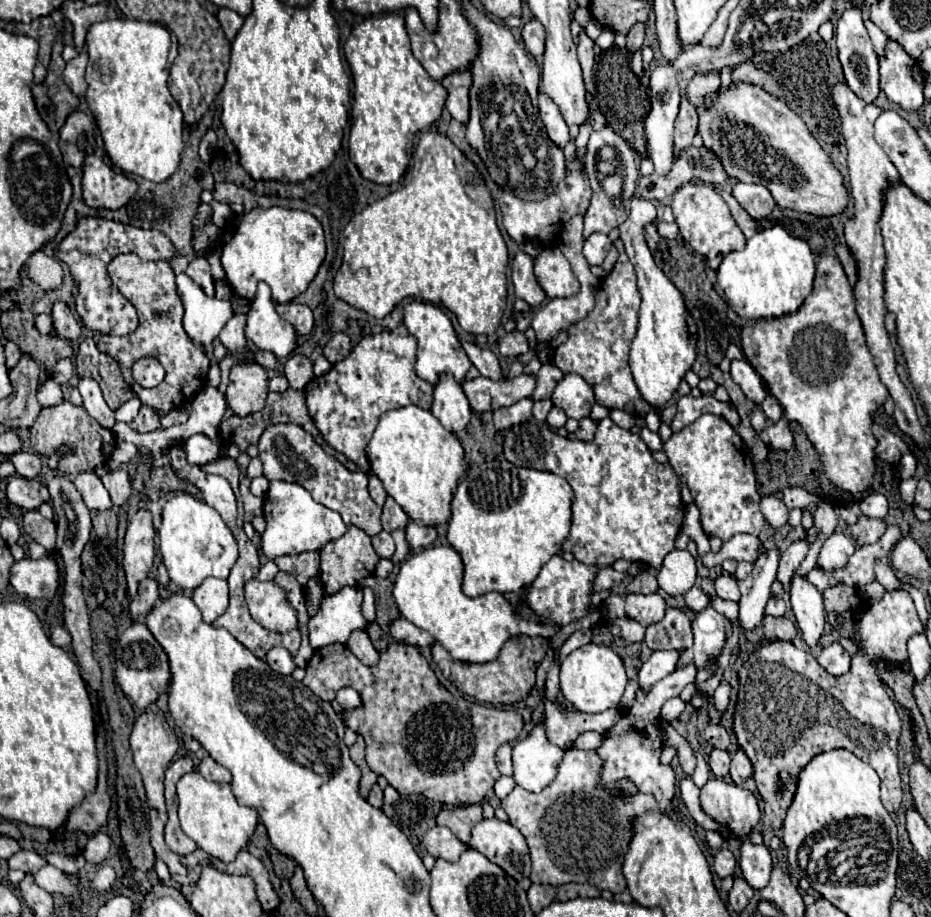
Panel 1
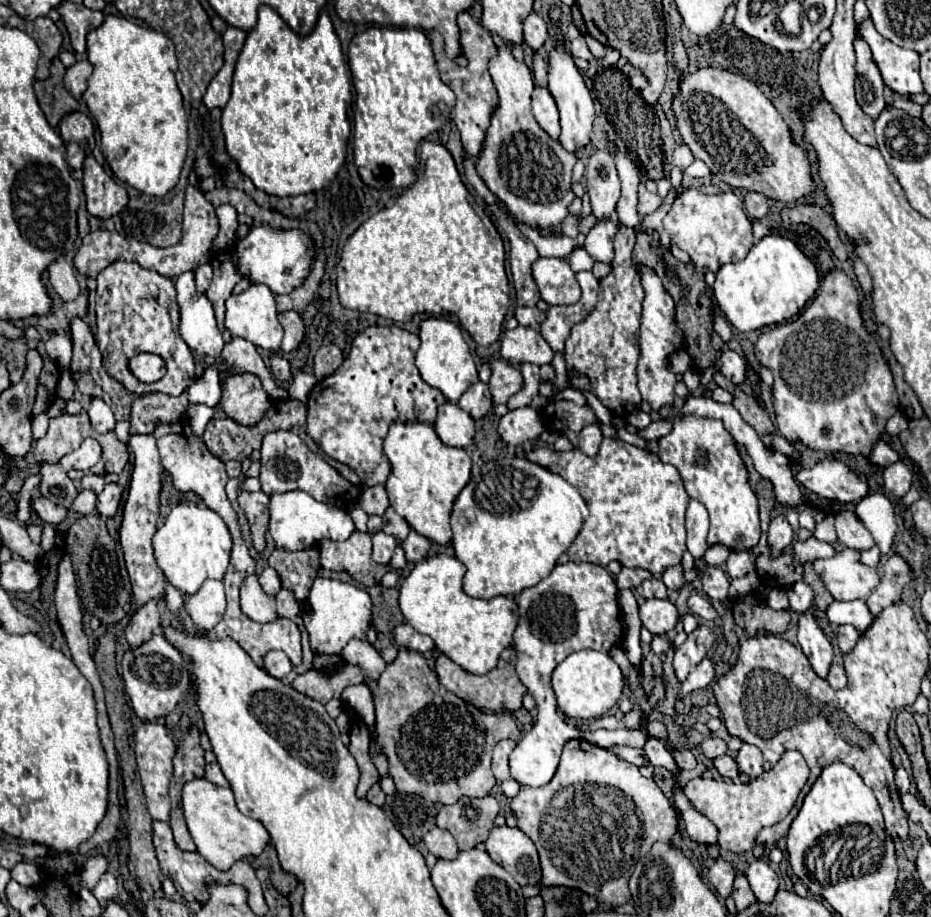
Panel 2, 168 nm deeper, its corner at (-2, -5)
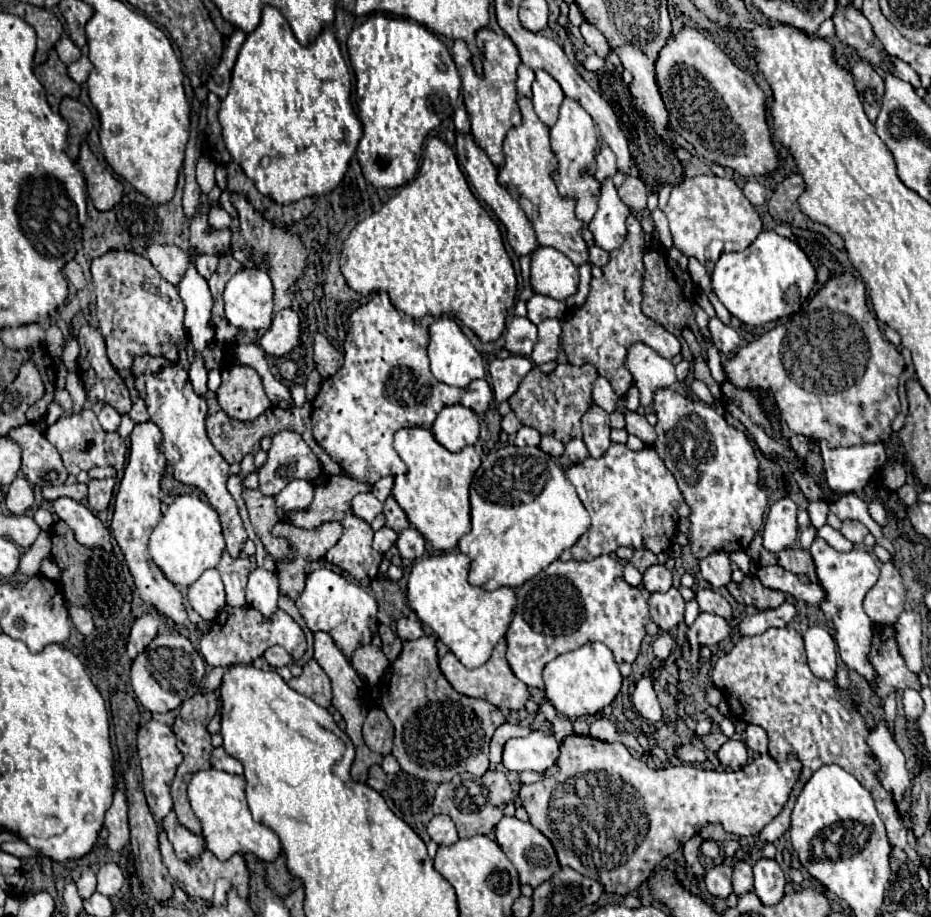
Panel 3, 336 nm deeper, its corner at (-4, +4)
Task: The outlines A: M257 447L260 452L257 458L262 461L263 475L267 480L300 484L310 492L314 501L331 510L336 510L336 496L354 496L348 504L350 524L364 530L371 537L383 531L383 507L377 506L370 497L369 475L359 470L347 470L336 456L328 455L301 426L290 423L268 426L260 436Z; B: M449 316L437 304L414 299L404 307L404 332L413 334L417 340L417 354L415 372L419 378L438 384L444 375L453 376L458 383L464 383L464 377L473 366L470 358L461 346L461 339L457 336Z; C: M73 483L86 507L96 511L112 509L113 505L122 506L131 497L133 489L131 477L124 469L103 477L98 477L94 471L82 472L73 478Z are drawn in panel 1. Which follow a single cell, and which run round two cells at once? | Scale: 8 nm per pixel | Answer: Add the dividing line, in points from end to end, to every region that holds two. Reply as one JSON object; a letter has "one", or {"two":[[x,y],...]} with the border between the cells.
{"A":"one","B":"one","C":{"two":[[101,477],[101,481],[113,504]]}}

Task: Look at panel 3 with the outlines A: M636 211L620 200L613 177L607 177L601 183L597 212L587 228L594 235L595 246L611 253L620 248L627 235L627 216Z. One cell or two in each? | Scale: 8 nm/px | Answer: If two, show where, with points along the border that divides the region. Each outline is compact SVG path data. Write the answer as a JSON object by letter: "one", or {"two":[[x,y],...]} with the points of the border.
{"A":"one"}

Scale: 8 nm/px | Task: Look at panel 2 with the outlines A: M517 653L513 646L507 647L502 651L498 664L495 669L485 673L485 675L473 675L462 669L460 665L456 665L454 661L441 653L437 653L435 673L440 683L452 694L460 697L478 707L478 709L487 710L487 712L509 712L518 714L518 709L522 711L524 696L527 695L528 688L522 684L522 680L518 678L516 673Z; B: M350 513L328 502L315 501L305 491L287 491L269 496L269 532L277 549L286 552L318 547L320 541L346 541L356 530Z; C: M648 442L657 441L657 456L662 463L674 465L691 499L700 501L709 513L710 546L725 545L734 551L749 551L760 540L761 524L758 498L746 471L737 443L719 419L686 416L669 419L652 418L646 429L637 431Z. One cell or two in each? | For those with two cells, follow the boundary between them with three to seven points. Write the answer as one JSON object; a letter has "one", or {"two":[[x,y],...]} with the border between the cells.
{"A":"one","B":"one","C":{"two":[[671,418],[672,428],[668,434],[662,436],[657,442]]}}

